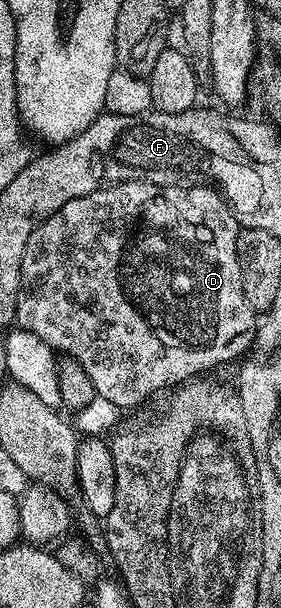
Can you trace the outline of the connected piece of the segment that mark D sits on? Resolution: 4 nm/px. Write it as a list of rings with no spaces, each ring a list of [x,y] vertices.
[[[128,180],[122,184],[107,184],[104,188],[83,198],[71,198],[67,206],[55,210],[27,238],[27,250],[23,250],[23,270],[21,271],[21,289],[17,299],[16,323],[22,329],[47,342],[54,353],[64,354],[82,366],[94,384],[96,395],[115,402],[122,410],[133,408],[148,396],[163,388],[182,384],[185,380],[205,374],[208,368],[217,368],[236,356],[244,357],[249,347],[255,344],[255,313],[243,294],[243,278],[239,270],[237,253],[237,234],[239,225],[233,217],[233,211],[217,191],[216,187],[193,182],[188,186],[181,184],[152,184],[150,180]]]

